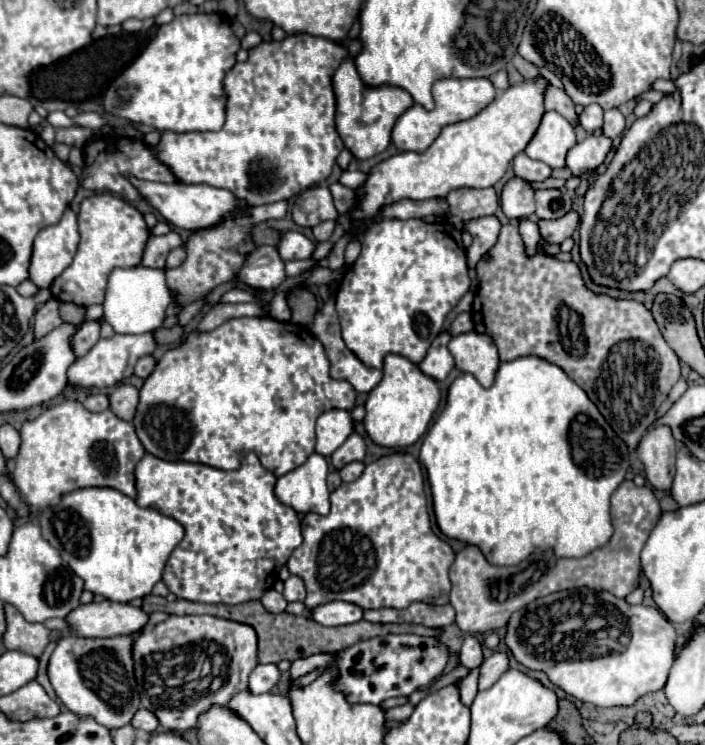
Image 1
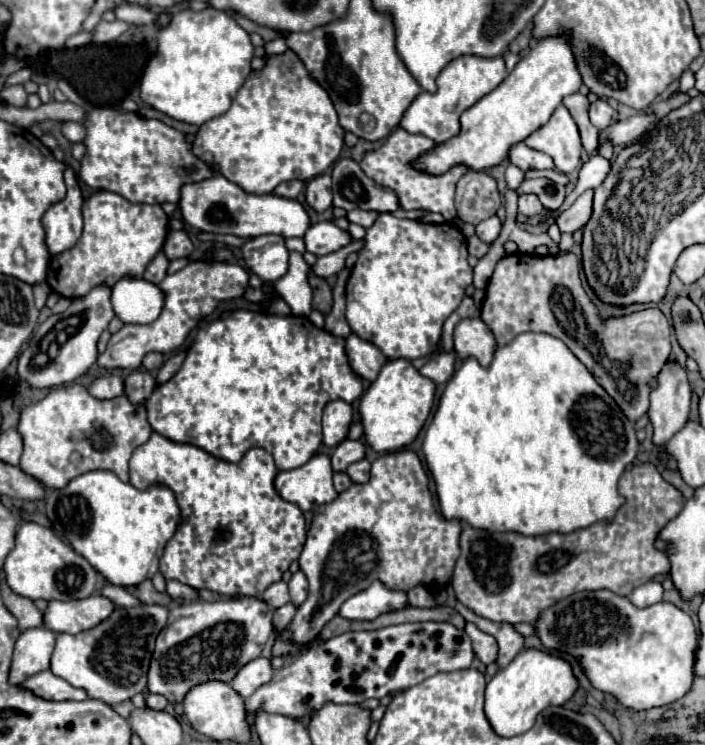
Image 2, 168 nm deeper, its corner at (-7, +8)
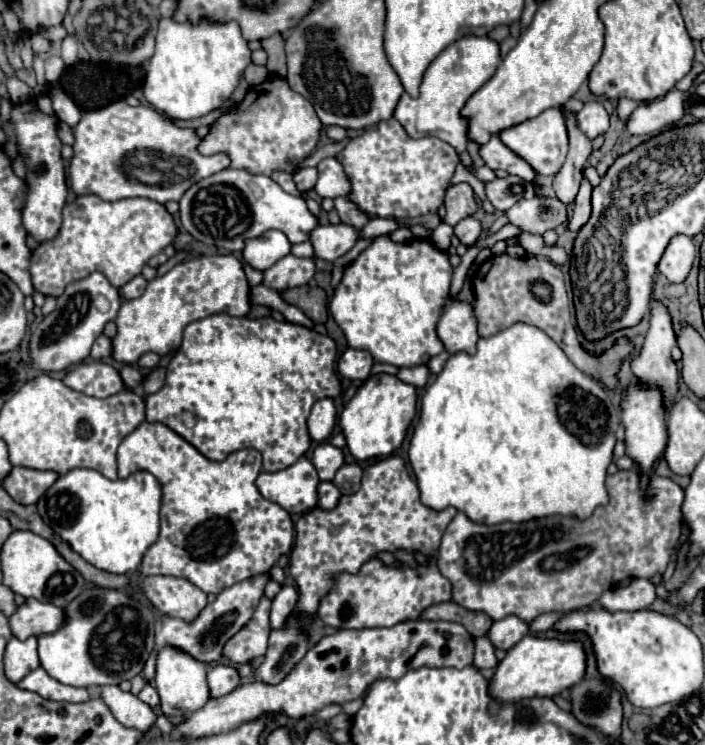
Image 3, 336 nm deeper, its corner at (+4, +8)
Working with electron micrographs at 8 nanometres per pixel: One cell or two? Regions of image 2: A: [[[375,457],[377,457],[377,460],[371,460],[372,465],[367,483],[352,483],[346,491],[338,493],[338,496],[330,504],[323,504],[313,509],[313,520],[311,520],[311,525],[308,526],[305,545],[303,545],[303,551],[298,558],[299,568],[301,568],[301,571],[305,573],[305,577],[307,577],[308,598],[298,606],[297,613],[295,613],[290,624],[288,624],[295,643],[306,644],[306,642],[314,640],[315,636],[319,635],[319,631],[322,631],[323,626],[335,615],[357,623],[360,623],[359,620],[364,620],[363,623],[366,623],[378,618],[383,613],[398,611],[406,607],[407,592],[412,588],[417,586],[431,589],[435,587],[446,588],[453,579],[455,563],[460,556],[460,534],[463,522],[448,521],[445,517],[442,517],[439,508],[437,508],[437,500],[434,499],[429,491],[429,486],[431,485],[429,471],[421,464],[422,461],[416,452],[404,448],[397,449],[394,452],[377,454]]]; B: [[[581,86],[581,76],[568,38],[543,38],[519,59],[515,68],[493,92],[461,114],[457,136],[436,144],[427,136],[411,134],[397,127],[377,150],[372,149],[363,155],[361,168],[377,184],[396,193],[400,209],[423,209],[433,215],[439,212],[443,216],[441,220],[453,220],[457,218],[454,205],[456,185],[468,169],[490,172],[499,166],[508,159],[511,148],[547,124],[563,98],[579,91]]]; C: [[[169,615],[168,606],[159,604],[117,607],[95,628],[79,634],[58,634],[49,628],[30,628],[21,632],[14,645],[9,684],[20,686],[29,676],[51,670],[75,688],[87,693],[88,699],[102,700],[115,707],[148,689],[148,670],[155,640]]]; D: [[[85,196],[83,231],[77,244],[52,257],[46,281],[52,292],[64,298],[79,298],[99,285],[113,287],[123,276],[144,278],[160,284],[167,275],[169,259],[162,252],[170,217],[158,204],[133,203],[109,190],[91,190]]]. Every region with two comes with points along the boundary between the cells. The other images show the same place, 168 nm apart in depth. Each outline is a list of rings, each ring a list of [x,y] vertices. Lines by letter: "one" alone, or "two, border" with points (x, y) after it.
A: two, border (406, 593), (375, 580), (351, 595), (338, 608), (338, 614)
B: two, border (436, 145), (410, 163), (415, 169), (437, 176), (455, 165), (465, 165), (468, 168)
C: two, border (57, 633), (49, 660), (50, 669)
D: two, border (161, 251), (148, 262), (142, 276)

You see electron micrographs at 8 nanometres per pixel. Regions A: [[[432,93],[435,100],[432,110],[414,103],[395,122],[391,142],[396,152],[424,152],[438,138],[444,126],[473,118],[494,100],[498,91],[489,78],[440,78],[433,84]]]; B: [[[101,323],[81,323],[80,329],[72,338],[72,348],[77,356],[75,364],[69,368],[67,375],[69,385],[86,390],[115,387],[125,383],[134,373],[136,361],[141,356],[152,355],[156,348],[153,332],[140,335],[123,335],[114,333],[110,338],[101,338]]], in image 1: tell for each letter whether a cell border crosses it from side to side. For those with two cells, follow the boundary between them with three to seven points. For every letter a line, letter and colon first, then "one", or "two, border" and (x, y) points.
A: one
B: two, border (100, 337), (89, 351), (77, 358)

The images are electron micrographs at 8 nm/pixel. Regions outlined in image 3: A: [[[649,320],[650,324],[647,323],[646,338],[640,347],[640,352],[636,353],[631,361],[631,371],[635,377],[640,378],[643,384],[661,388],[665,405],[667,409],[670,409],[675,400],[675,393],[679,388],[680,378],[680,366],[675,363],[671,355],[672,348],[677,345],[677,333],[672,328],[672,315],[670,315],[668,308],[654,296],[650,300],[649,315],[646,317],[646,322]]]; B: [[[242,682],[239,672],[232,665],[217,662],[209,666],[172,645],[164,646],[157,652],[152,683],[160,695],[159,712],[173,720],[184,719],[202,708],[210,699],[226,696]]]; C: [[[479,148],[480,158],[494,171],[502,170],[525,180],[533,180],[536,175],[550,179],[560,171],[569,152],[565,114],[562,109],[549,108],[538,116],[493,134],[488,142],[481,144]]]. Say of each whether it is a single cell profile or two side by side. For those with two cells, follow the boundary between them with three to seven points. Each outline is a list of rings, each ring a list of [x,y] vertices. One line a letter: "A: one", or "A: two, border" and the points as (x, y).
A: one
B: two, border (210, 666), (205, 676), (210, 698)
C: two, border (497, 134), (517, 154), (537, 174)

